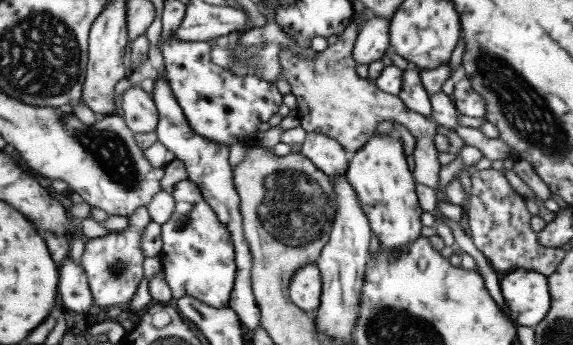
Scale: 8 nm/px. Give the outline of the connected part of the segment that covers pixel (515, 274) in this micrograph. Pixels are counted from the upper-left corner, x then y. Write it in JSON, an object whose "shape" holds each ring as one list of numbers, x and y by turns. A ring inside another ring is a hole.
{"shape":[[512,270,500,282,508,316,516,326,536,326,550,310,548,282,538,272]]}

